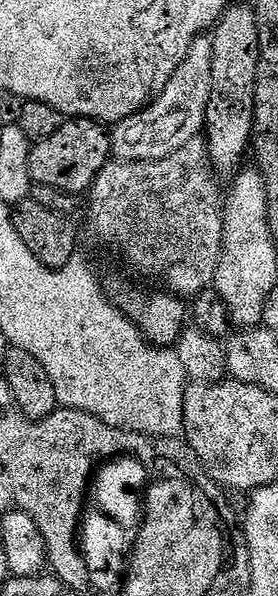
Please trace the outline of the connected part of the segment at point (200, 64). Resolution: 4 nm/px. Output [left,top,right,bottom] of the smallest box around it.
[113,36,212,162]

